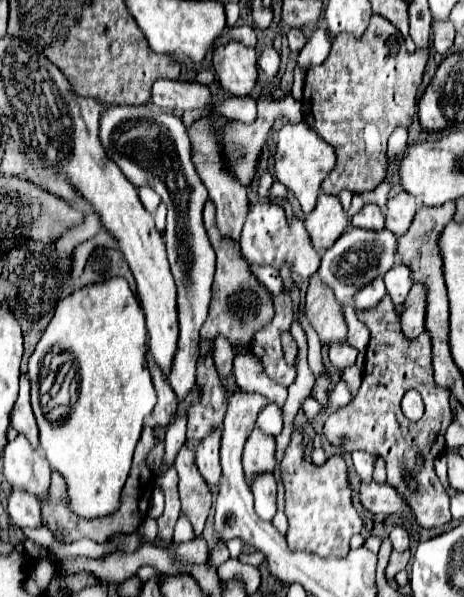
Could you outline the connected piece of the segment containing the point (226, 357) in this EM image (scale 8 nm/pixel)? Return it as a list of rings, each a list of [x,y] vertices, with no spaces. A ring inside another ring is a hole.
[[[217,336],[213,340],[213,344],[215,344],[215,352],[213,352],[215,368],[219,372],[219,378],[221,380],[227,380],[233,374],[233,358],[235,358],[233,352],[231,352],[231,344],[223,336]]]

